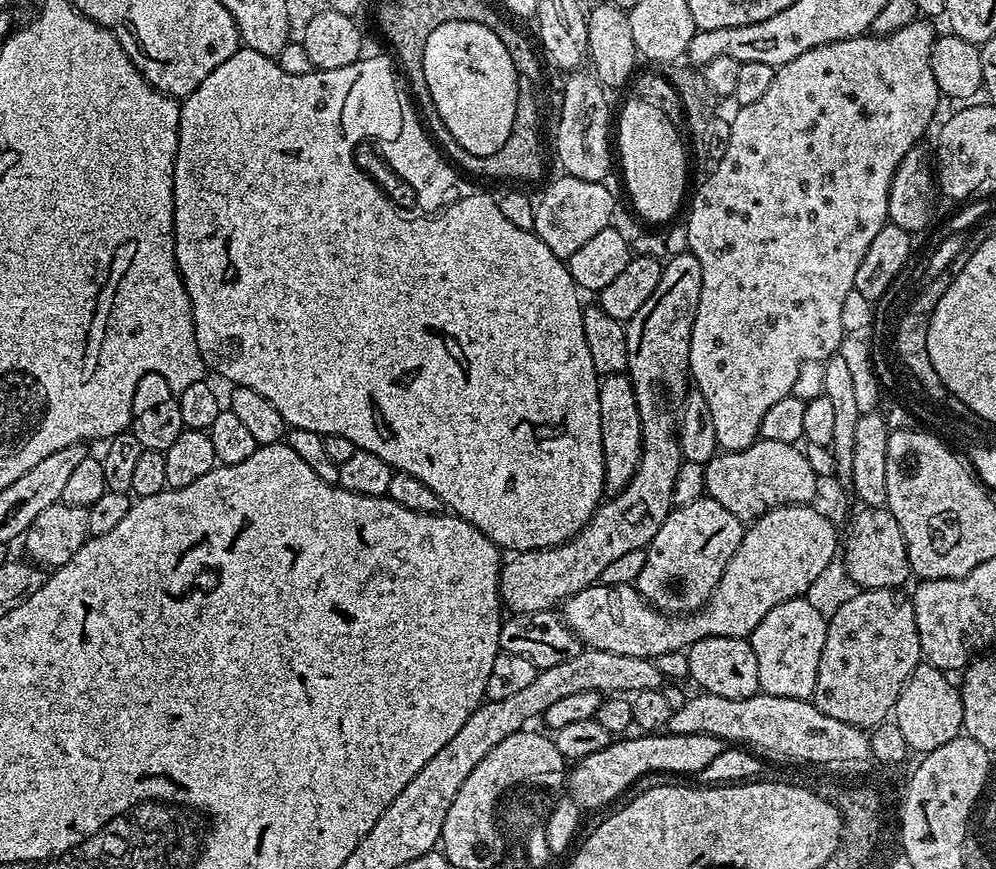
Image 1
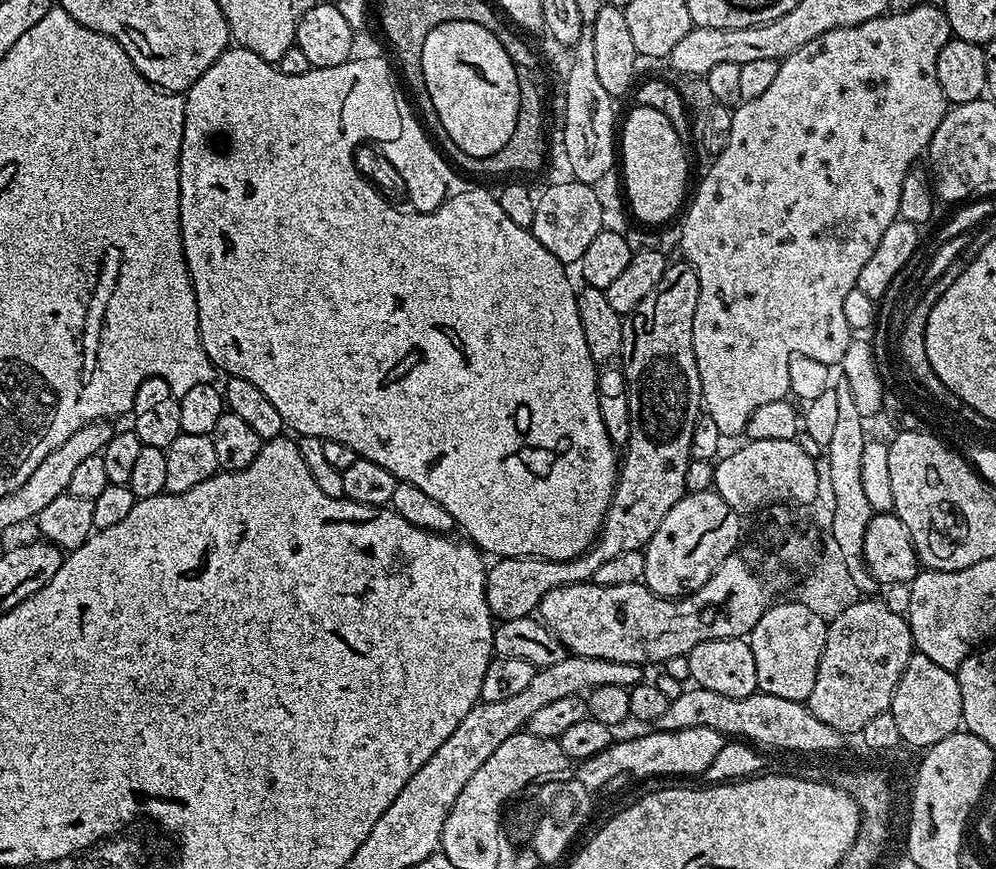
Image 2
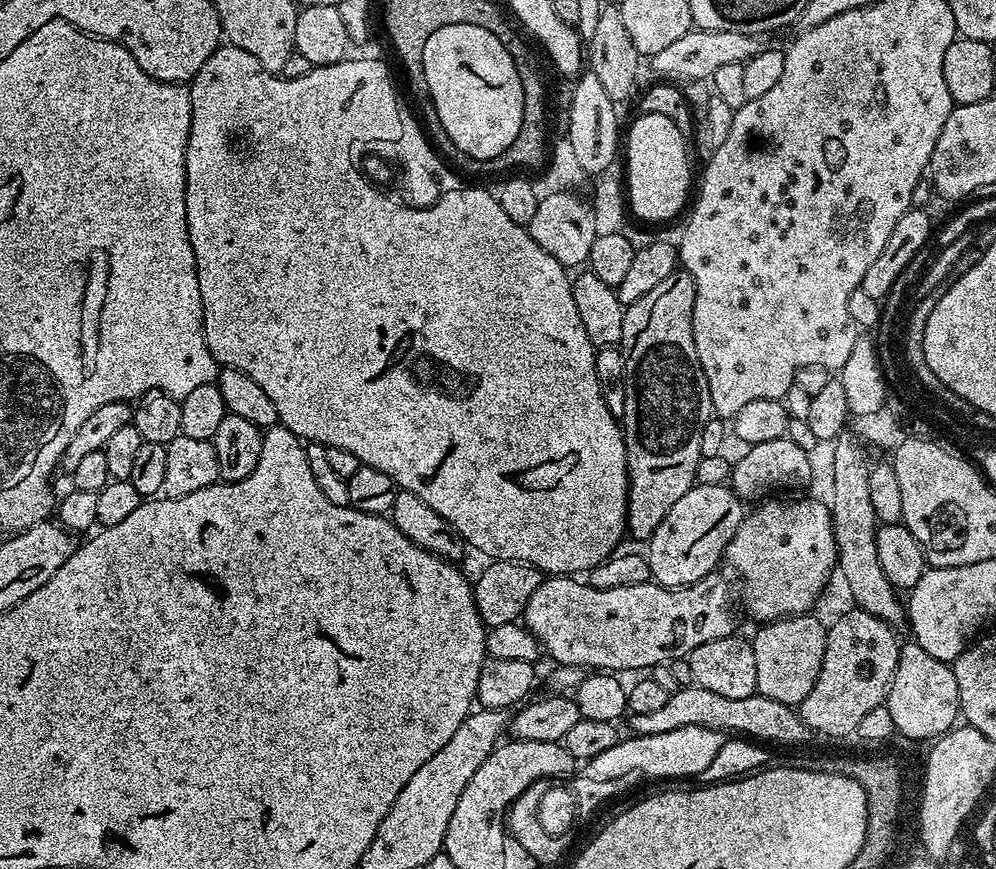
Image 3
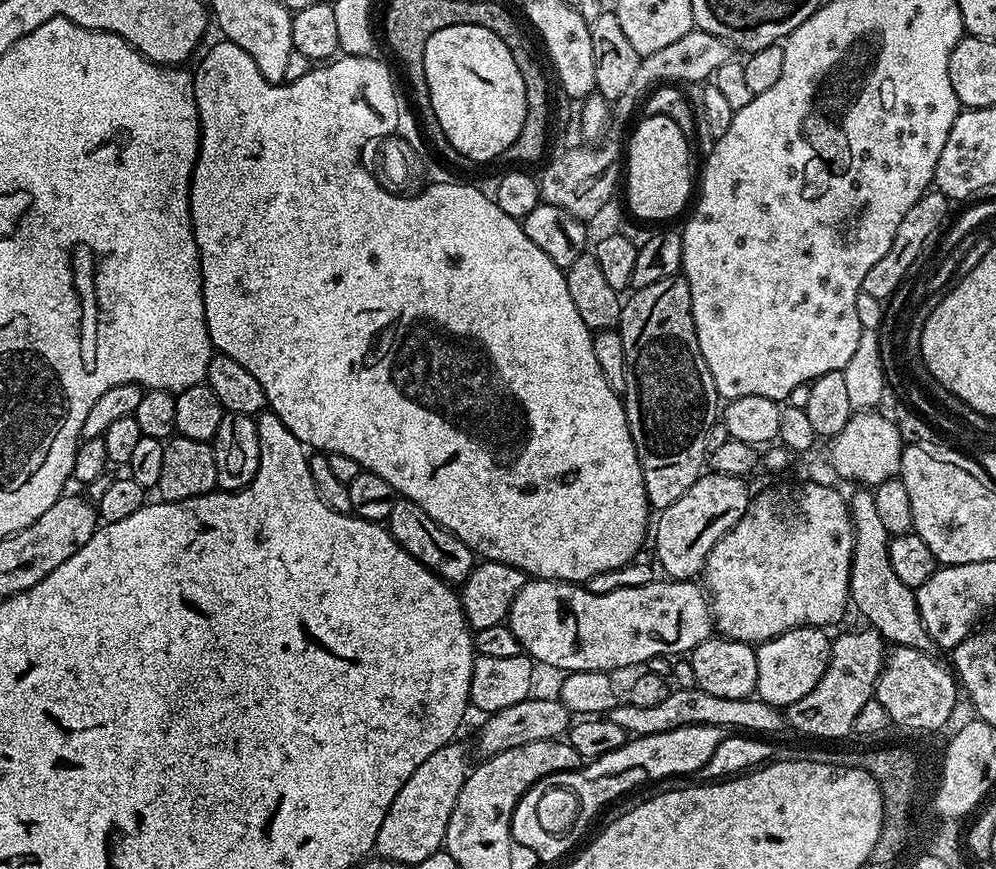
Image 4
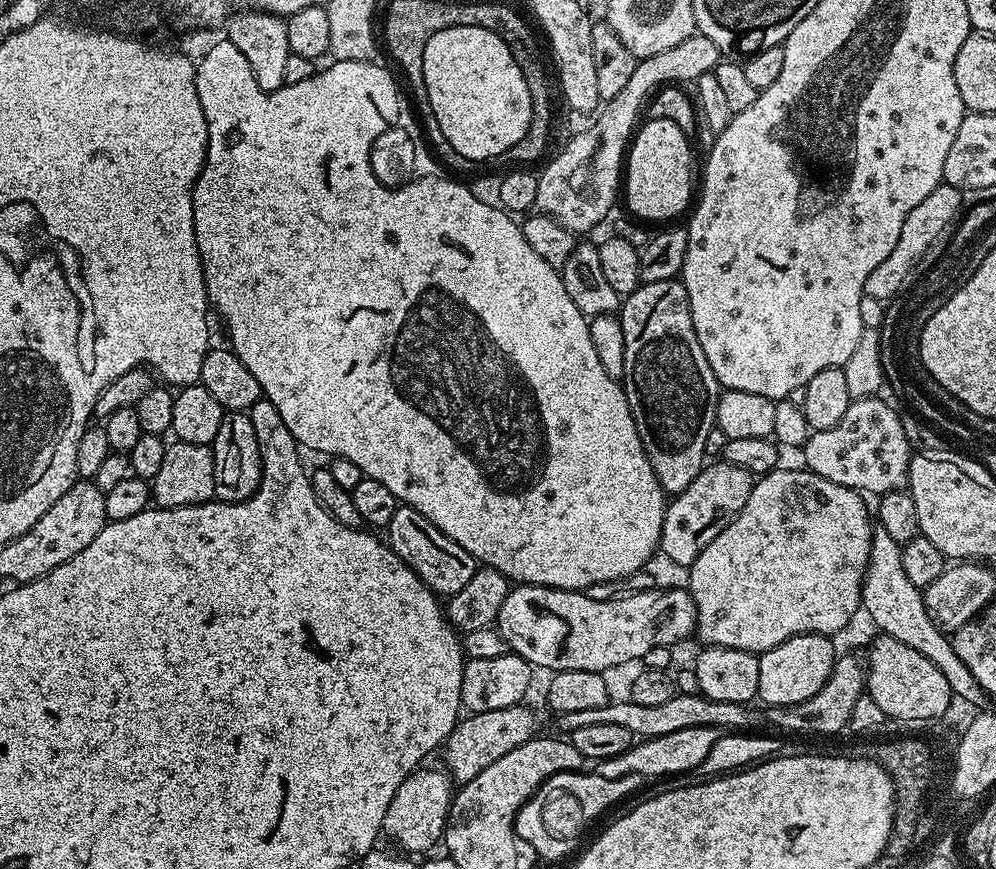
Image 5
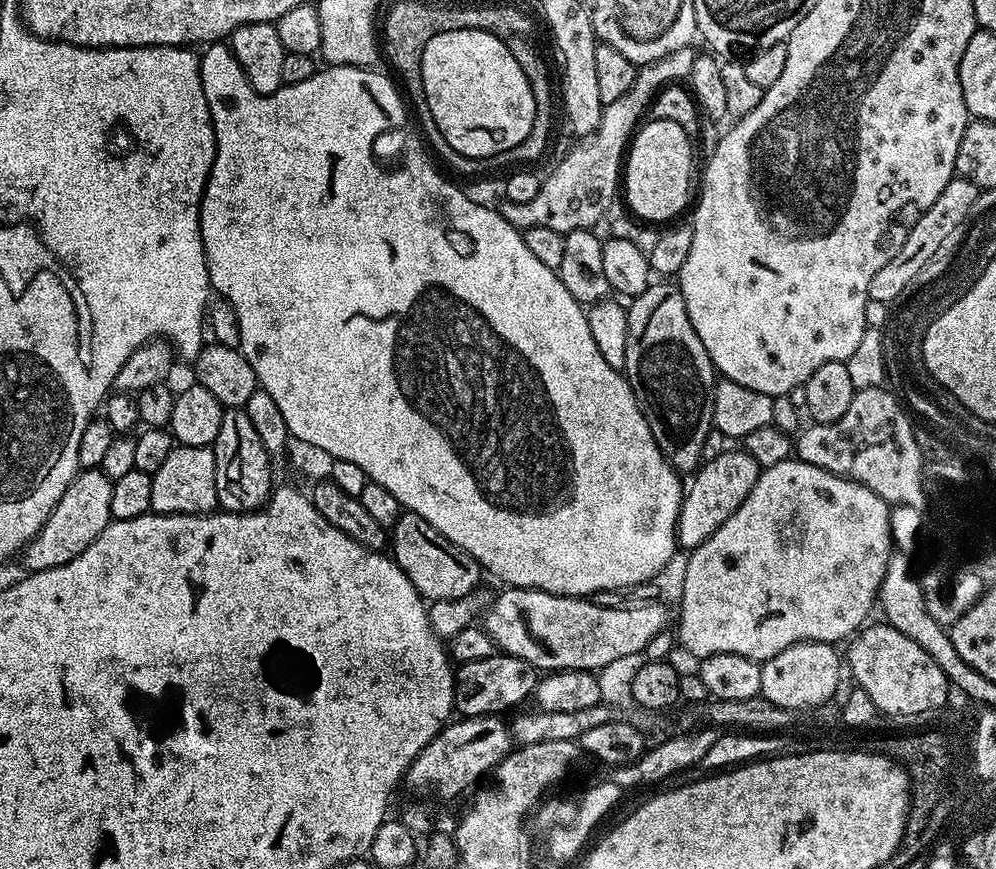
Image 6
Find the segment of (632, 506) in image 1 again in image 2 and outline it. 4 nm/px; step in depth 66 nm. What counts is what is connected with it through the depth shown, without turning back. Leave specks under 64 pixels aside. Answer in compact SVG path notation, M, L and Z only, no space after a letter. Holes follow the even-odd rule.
M687 262L669 263L666 274L662 274L662 279L658 281L658 286L654 286L654 290L650 290L650 294L646 294L646 298L642 298L642 302L638 302L638 306L634 311L627 313L624 320L624 347L622 349L622 367L624 377L628 383L628 401L630 402L630 438L626 445L626 451L622 456L622 475L619 477L616 493L612 495L612 501L608 507L608 517L604 519L604 527L596 541L583 556L577 560L536 560L533 556L509 556L500 558L495 561L496 564L487 569L488 577L486 578L486 606L490 606L493 617L497 621L509 620L510 618L522 618L523 616L531 616L539 609L542 598L550 590L554 590L558 586L566 586L567 584L582 584L591 581L592 575L598 566L602 566L604 562L610 561L624 551L638 551L647 548L650 538L654 538L654 530L658 530L658 526L662 526L662 518L666 518L666 514L670 514L674 502L678 502L686 494L686 470L690 466L692 458L692 439L694 438L694 426L699 422L702 415L702 405L704 395L702 394L702 382L698 378L698 362L694 358L694 342L692 341L692 331L694 330L694 310L698 310L698 274L692 269L691 264Z

